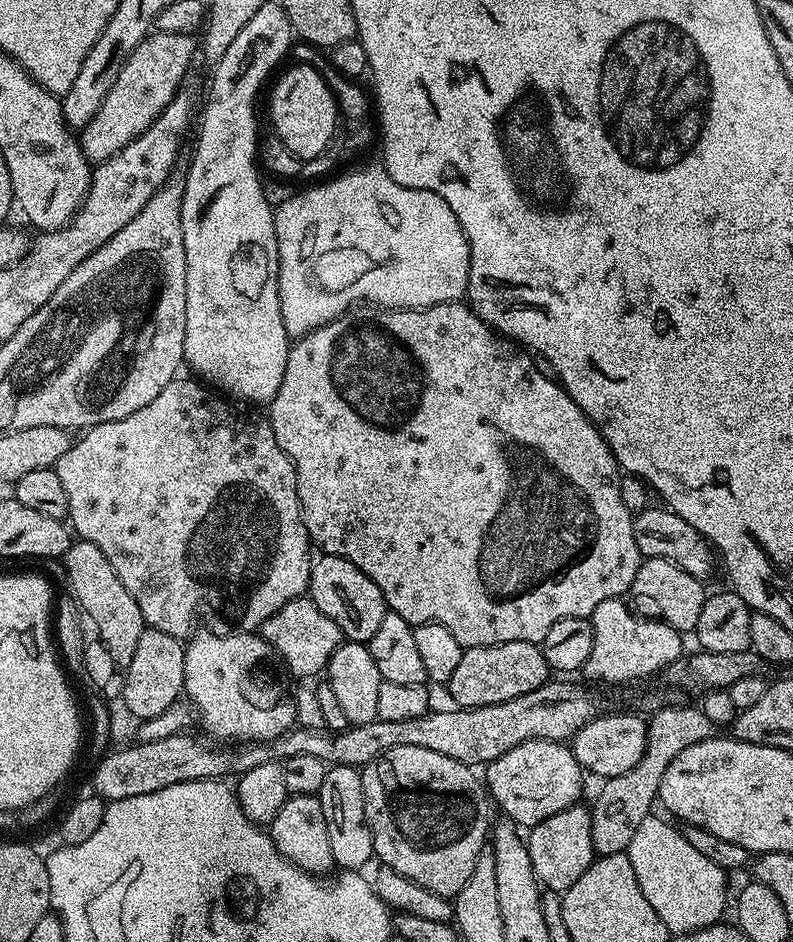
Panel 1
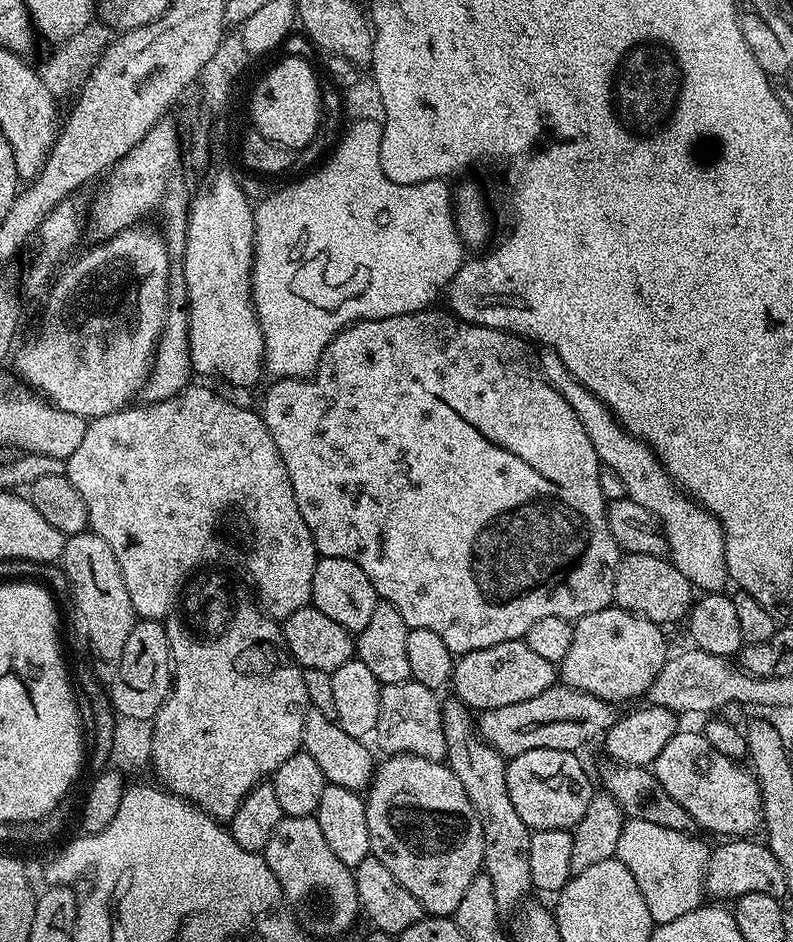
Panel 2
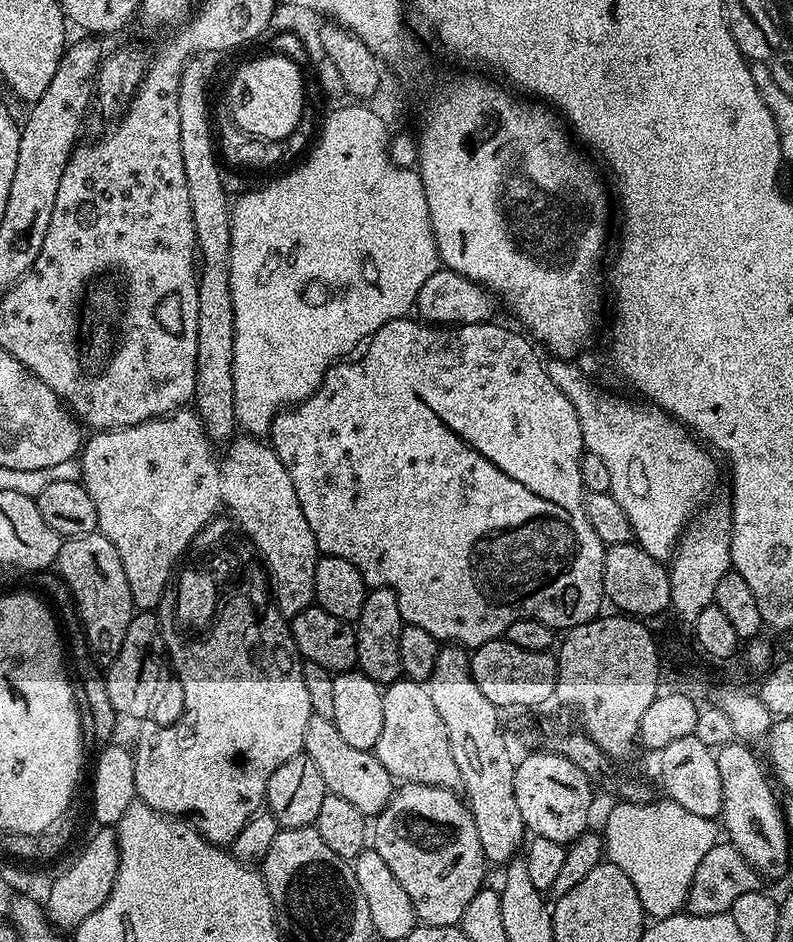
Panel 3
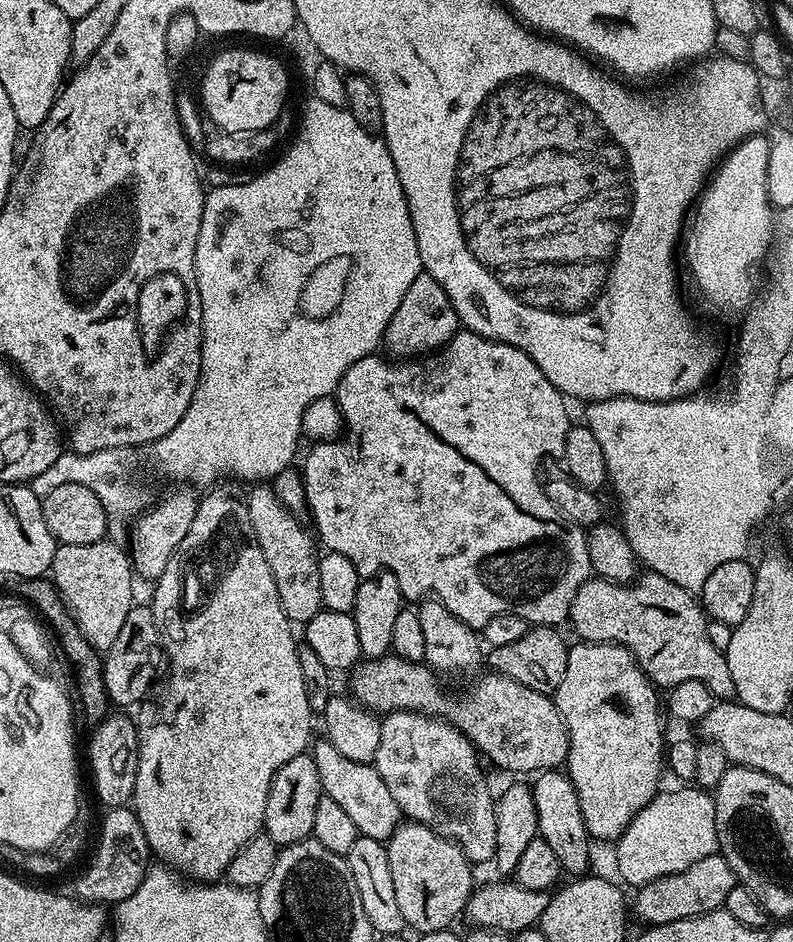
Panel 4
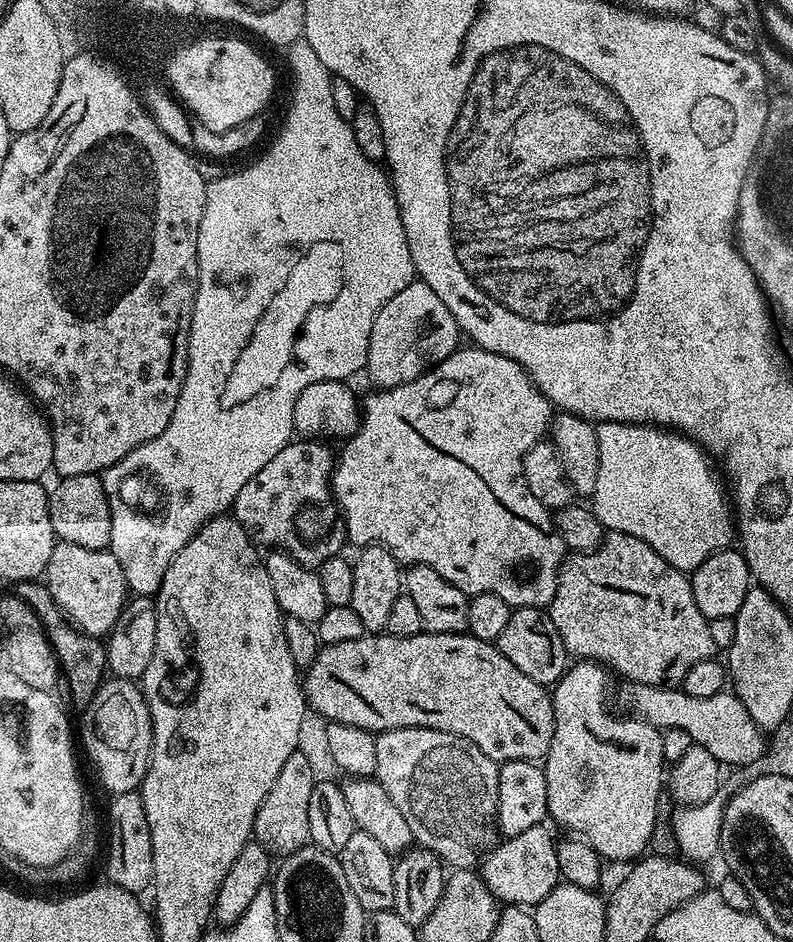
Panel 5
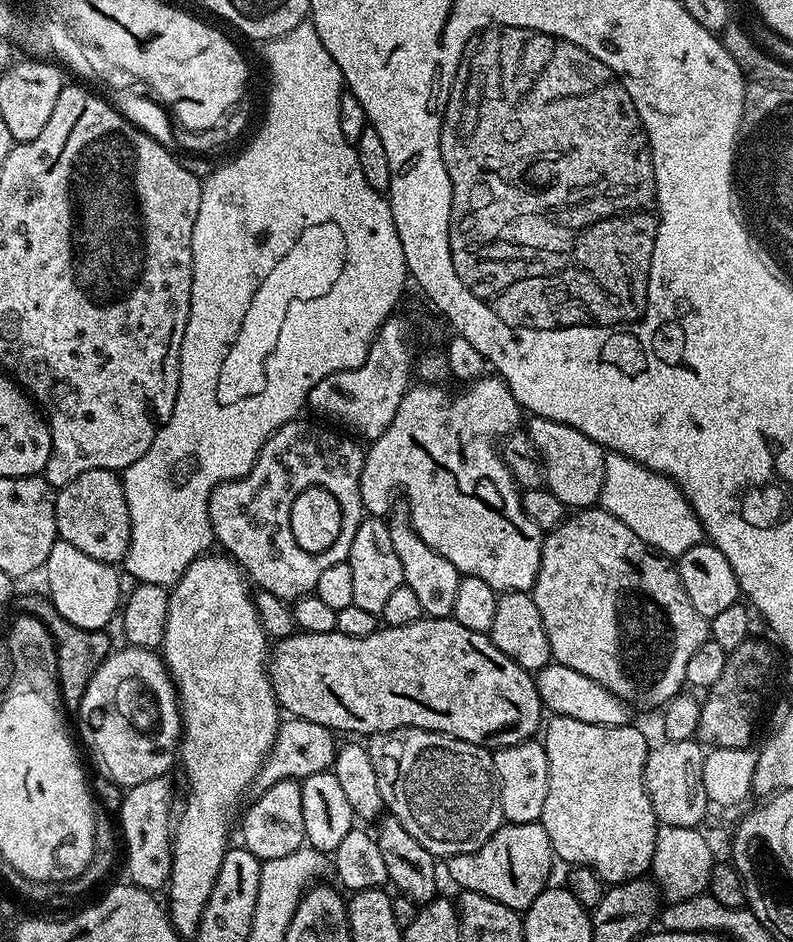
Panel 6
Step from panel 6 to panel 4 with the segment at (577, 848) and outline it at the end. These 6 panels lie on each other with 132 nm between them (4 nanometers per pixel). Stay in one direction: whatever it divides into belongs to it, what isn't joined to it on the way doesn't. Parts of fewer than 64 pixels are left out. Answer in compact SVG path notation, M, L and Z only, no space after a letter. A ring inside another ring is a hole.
M576 642L569 647L568 661L566 662L566 674L562 674L562 682L557 686L554 693L556 701L556 709L560 712L561 718L564 719L564 725L568 731L568 759L566 761L566 775L572 779L574 790L580 799L580 809L582 810L582 818L588 827L589 837L600 840L609 840L615 842L626 830L626 826L630 826L630 822L642 809L648 805L656 797L660 784L660 768L666 764L666 739L664 740L664 732L660 729L660 712L656 709L656 692L651 680L647 674L642 671L636 664L636 659L632 656L629 648L623 648L620 644L593 644L591 642Z

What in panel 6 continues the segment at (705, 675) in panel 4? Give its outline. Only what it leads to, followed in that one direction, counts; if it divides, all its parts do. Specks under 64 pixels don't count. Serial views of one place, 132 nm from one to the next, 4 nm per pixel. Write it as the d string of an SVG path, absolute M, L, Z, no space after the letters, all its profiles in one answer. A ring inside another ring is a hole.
M599 506L573 511L553 532L545 535L542 562L530 595L534 606L538 606L538 614L542 614L542 626L546 626L546 638L550 642L553 661L562 666L570 666L570 670L578 670L578 674L586 674L586 678L594 678L594 682L606 686L610 694L622 698L629 706L635 706L637 709L638 707L659 709L669 700L679 696L685 687L686 665L690 662L694 650L698 650L702 642L710 639L709 621L704 620L702 614L694 610L690 598L686 598L686 590L682 586L680 576L676 573L675 563L669 557L653 552L646 542L642 542L642 538L638 538L638 534L634 534L634 530L630 530L630 526L618 522L614 514Z

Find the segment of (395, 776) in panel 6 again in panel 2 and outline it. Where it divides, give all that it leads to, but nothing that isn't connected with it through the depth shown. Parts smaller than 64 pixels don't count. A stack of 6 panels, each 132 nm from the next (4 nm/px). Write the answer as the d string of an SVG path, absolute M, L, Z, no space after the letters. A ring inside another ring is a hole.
M417 680L394 682L380 689L380 713L374 740L388 756L417 756L427 760L443 761L448 755L444 733L442 700L433 689L422 686Z

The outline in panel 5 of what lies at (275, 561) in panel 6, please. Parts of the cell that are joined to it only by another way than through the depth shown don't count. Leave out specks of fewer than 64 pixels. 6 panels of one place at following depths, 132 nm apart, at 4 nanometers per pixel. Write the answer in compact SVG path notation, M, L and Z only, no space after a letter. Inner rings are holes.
M293 439L258 470L253 480L238 490L238 498L230 509L231 515L254 537L257 545L286 552L290 558L313 570L337 555L341 551L340 543L343 545L346 540L343 531L324 532L324 507L332 500L330 485L334 467L334 452L328 448L331 447L324 442Z

